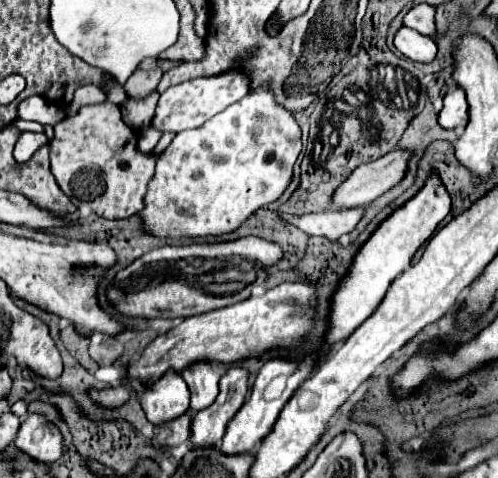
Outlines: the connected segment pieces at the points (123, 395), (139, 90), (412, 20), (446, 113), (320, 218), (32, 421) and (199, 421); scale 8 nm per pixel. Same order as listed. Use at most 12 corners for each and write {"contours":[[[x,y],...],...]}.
{"contours":[[[127,386],[91,392],[93,400],[109,408],[127,402]],[[135,70],[125,84],[131,98],[143,98],[157,88],[163,72]],[[413,6],[403,24],[431,36],[435,32],[435,8]],[[463,88],[443,98],[439,124],[451,130],[467,124]],[[357,210],[281,214],[309,236],[339,240],[363,216]],[[29,414],[15,446],[39,462],[63,454],[59,426]],[[229,368],[217,400],[191,422],[195,448],[217,444],[249,392],[249,370]]]}

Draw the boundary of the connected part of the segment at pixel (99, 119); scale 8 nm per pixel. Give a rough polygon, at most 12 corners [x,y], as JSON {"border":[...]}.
{"border":[[113,102],[53,126],[51,172],[79,208],[145,208],[161,154]]}

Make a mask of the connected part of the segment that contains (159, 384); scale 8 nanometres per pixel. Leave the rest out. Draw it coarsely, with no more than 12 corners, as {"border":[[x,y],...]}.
{"border":[[167,370],[143,386],[147,420],[163,424],[189,408],[189,388]]}

